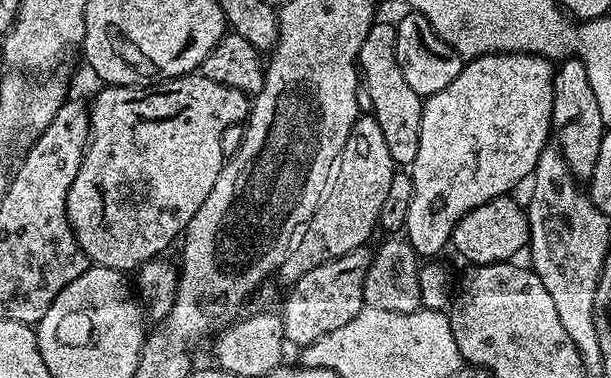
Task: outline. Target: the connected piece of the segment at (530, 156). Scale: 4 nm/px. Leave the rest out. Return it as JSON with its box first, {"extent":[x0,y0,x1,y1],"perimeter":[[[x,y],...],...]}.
{"extent":[404,51,555,256],"perimeter":[[[523,51],[477,55],[463,66],[452,85],[444,85],[440,93],[425,96],[420,121],[420,149],[416,149],[416,161],[412,165],[412,205],[408,205],[404,228],[404,238],[415,255],[437,256],[434,255],[437,251],[448,247],[454,227],[464,213],[501,195],[510,195],[517,183],[525,184],[533,176],[540,153],[552,139],[555,70],[555,64],[544,55],[529,55]]]}

